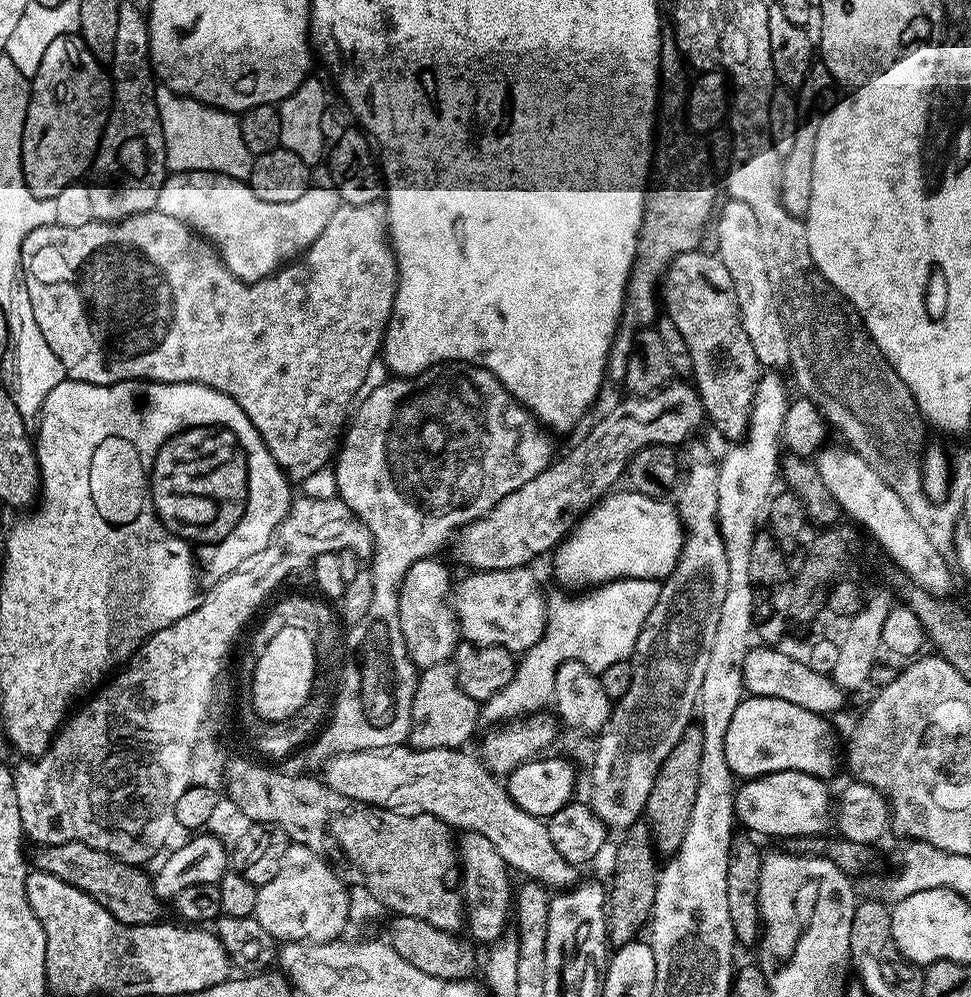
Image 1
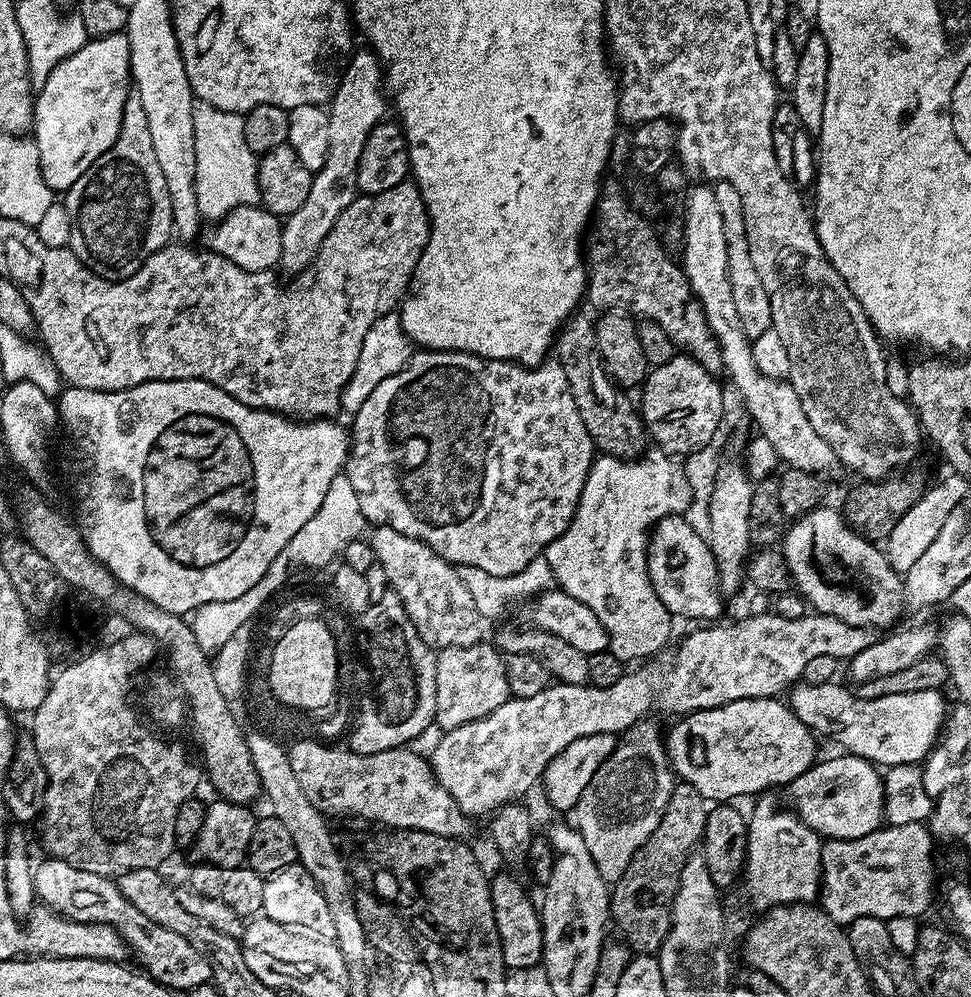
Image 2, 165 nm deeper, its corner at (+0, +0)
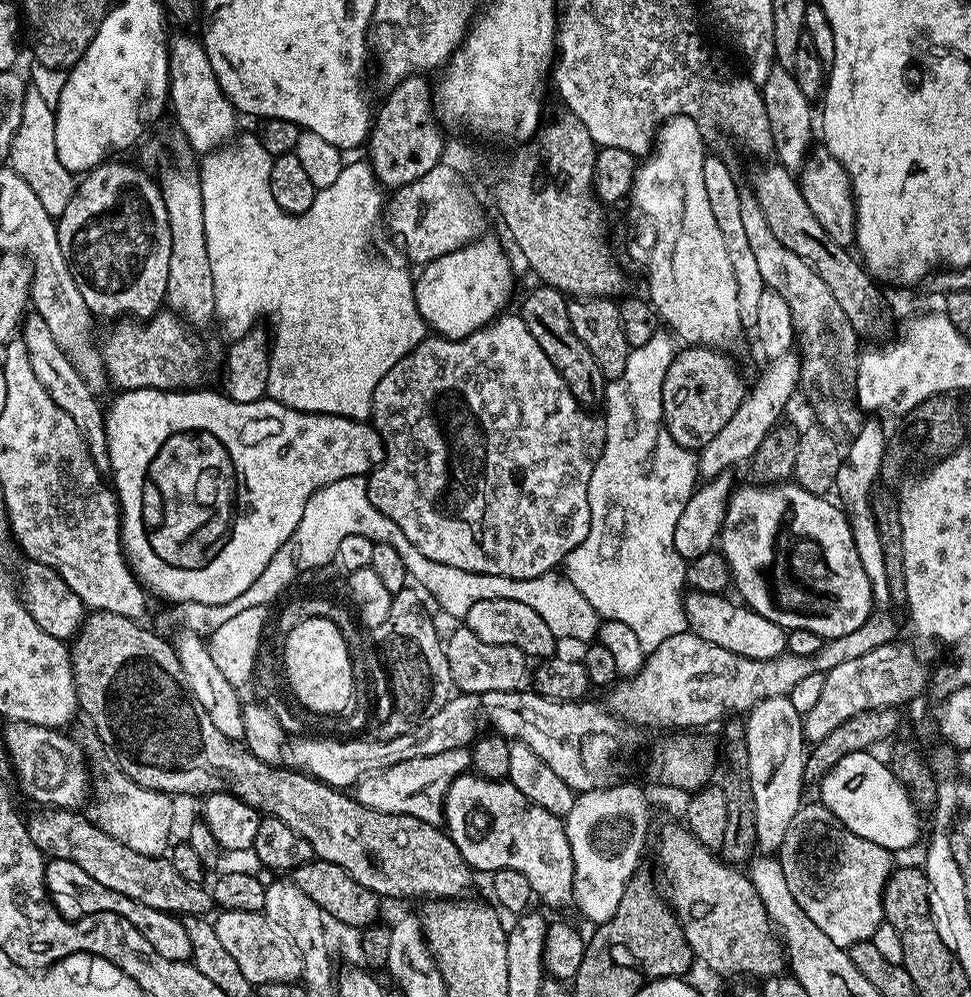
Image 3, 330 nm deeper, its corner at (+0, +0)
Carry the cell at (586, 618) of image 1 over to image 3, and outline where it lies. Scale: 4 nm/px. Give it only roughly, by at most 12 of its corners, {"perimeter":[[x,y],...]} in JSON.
{"perimeter":[[658,330],[602,397],[590,534],[563,575],[645,653],[689,631]]}

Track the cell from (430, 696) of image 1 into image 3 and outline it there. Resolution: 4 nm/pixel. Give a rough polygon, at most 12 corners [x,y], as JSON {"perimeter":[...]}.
{"perimeter":[[466,626],[444,653],[461,693],[514,692],[530,660]]}

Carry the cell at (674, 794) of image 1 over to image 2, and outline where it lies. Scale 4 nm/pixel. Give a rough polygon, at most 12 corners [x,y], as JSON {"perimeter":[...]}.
{"perimeter":[[677,783],[650,838],[610,888],[610,920],[636,954],[672,928],[682,866],[709,805]]}

